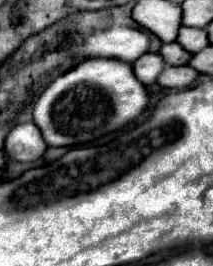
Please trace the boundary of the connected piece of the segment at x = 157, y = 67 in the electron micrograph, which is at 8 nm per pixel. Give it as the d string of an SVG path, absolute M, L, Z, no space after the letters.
M146 53L138 61L134 61L132 67L134 67L138 81L142 81L144 85L152 85L152 83L156 83L158 73L162 73L166 63L162 61L162 57L158 53Z

